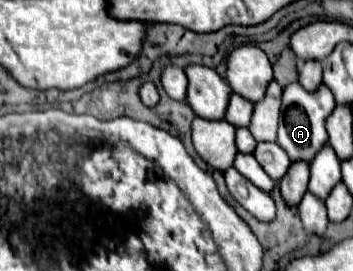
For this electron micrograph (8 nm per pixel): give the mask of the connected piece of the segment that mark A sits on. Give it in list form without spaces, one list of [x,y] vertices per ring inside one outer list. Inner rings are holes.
[[[299,82],[287,84],[283,88],[281,96],[281,120],[279,120],[279,136],[277,144],[289,154],[293,162],[297,160],[307,160],[311,162],[317,150],[327,142],[327,130],[325,130],[325,120],[335,108],[335,98],[331,90],[321,84],[315,92],[307,92]]]

